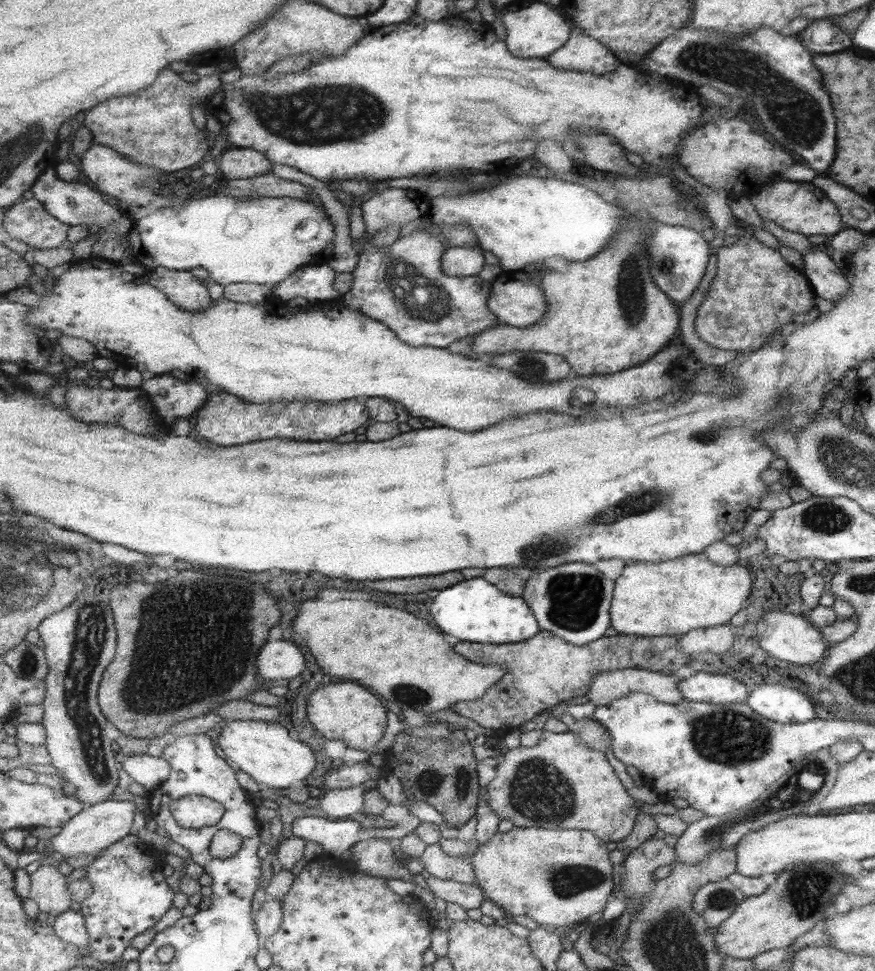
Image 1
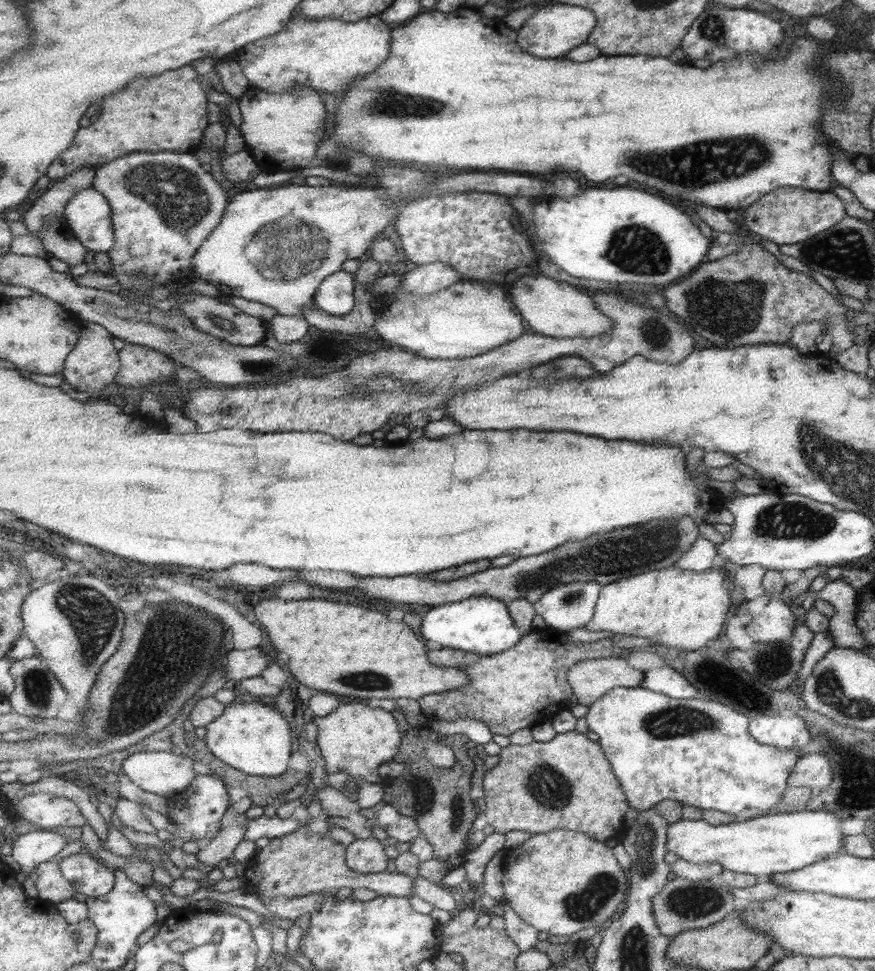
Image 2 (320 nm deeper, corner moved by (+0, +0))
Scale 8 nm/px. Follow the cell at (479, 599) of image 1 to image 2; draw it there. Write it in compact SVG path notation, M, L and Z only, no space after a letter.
M475 596L455 604L443 604L433 608L423 622L423 636L437 642L442 648L474 652L483 656L508 651L521 638L519 627L511 621L505 602L493 596Z

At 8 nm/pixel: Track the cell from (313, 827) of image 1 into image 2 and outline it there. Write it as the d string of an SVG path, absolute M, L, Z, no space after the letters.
M261 815L260 817L249 819L246 822L244 840L255 842L255 840L259 840L259 838L276 839L296 831L304 824L305 823L293 820L290 817L281 818L277 815L273 817Z

